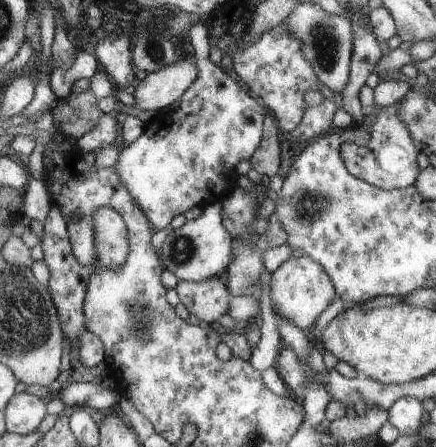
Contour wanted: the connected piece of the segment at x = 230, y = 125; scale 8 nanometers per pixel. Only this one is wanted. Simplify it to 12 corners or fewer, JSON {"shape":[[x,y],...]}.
{"shape":[[188,36],[197,78],[113,168],[154,232],[237,187],[268,110]]}

